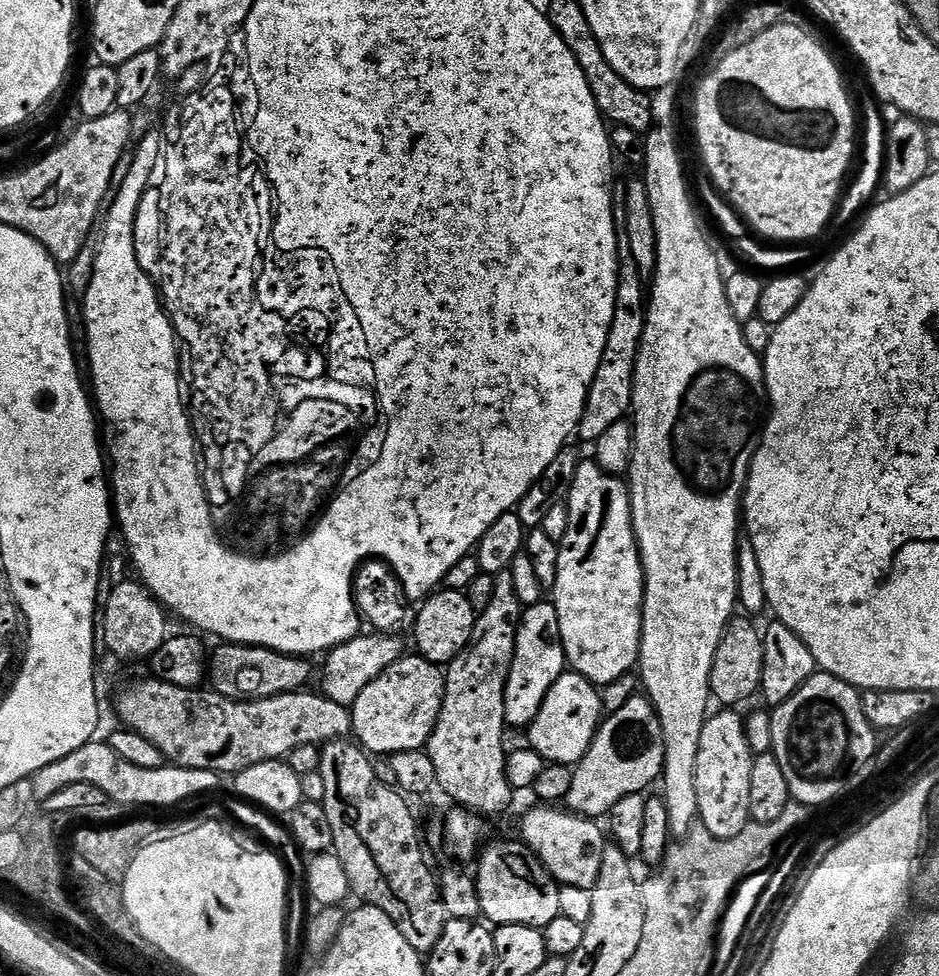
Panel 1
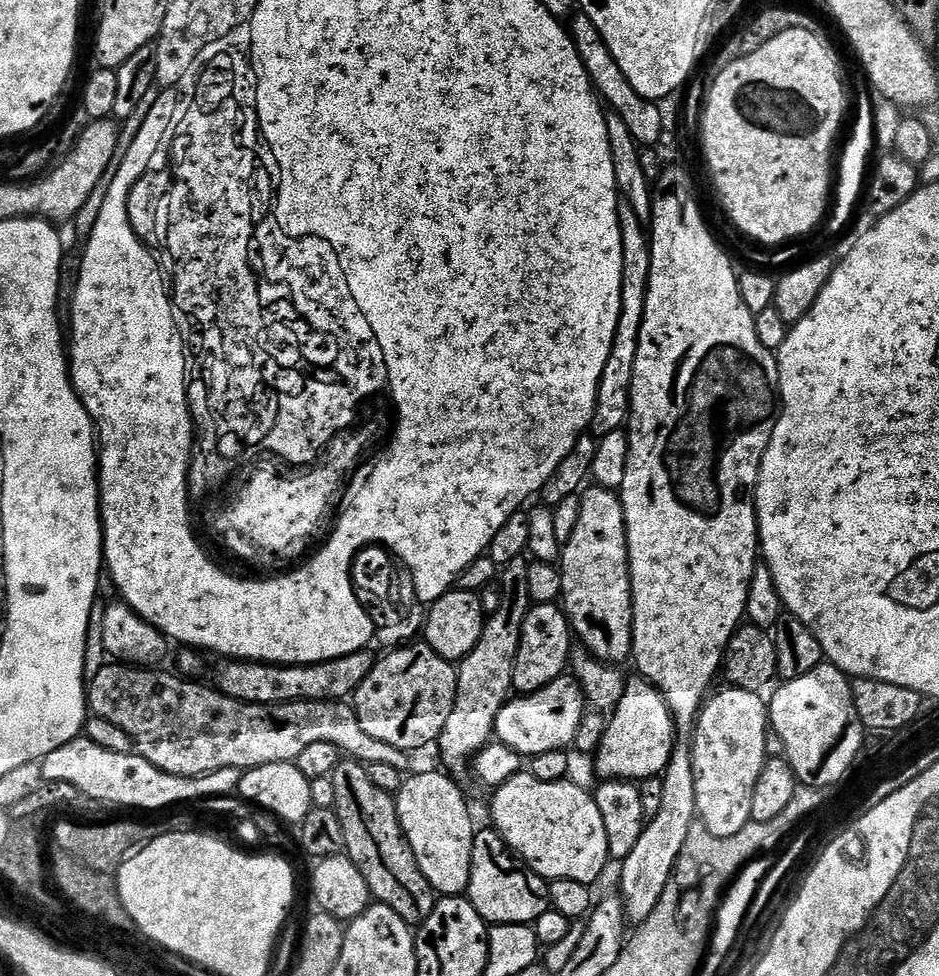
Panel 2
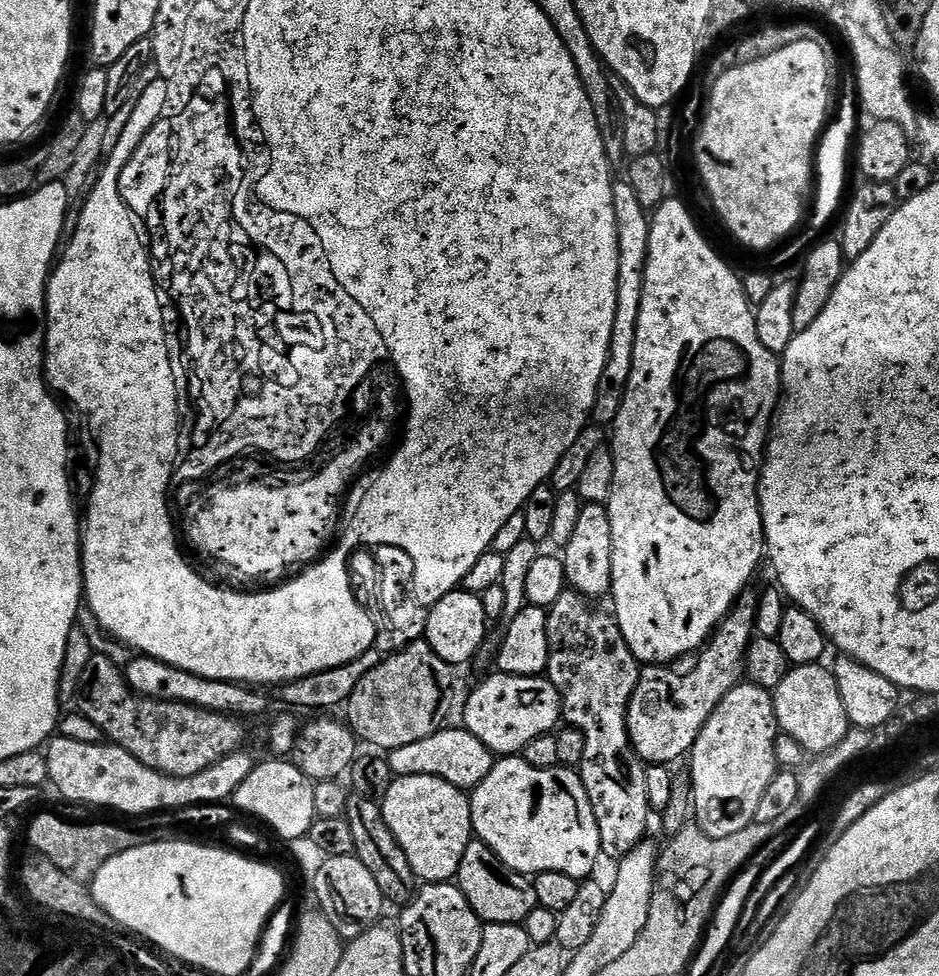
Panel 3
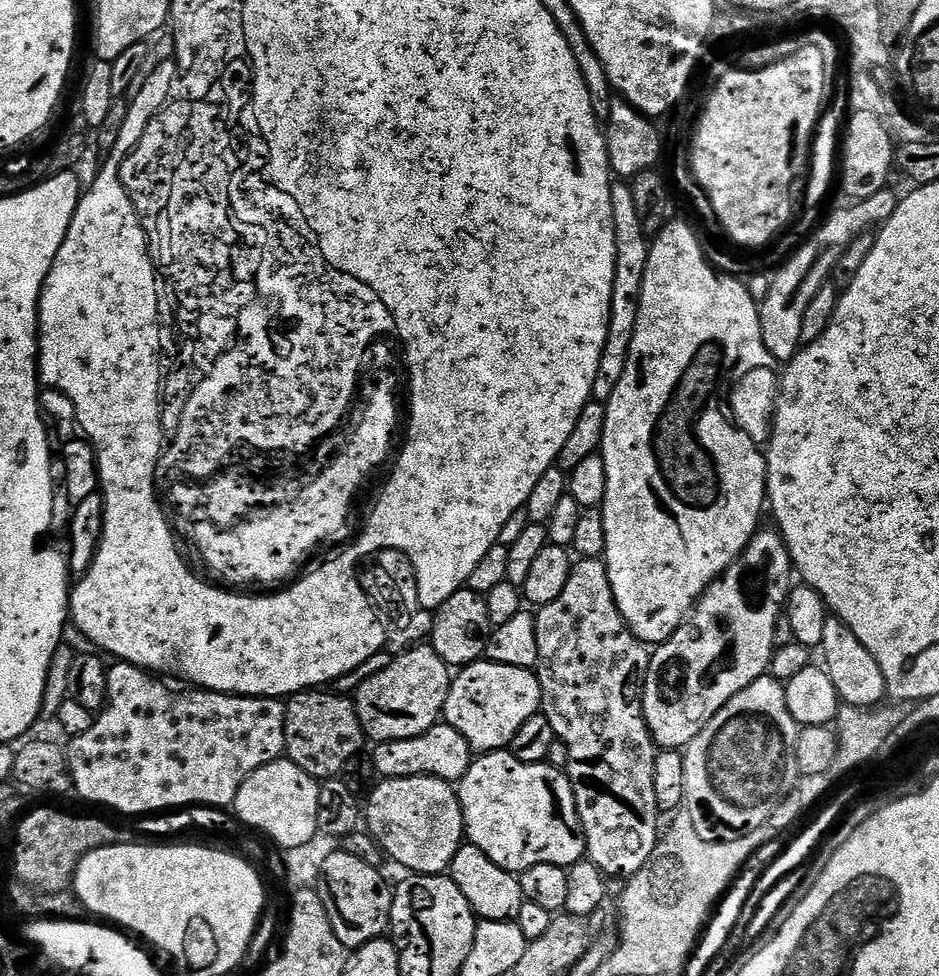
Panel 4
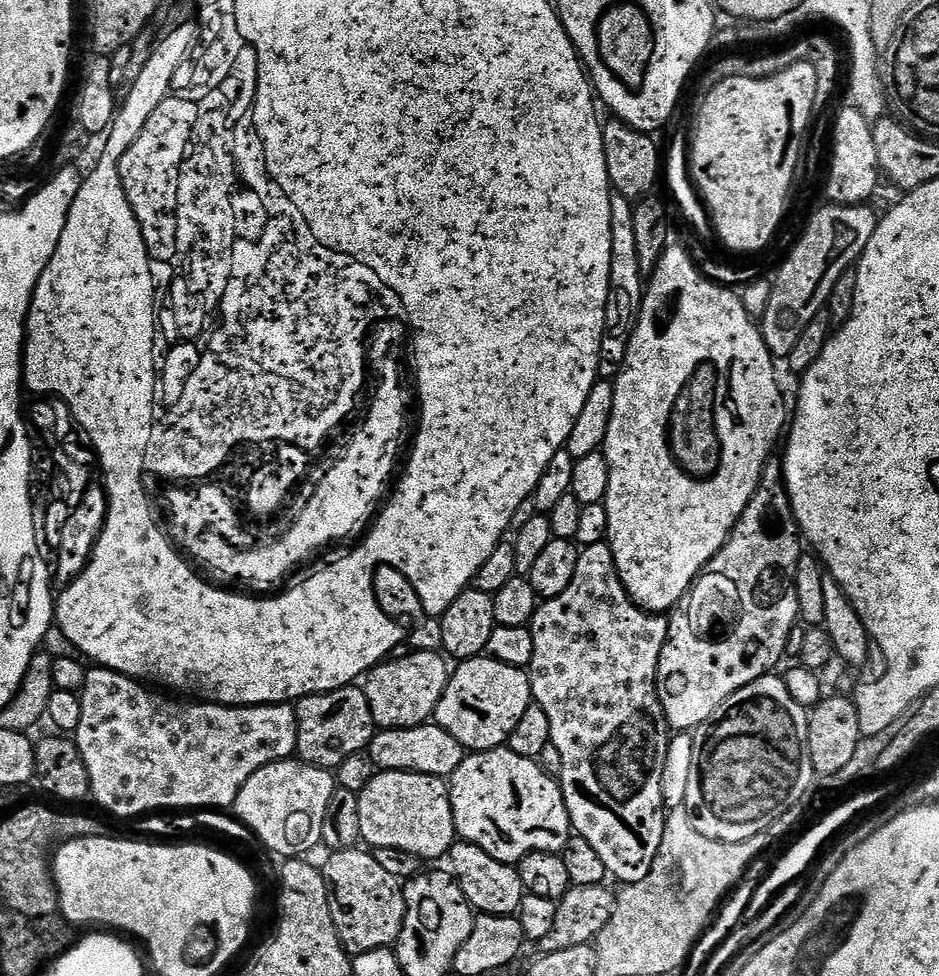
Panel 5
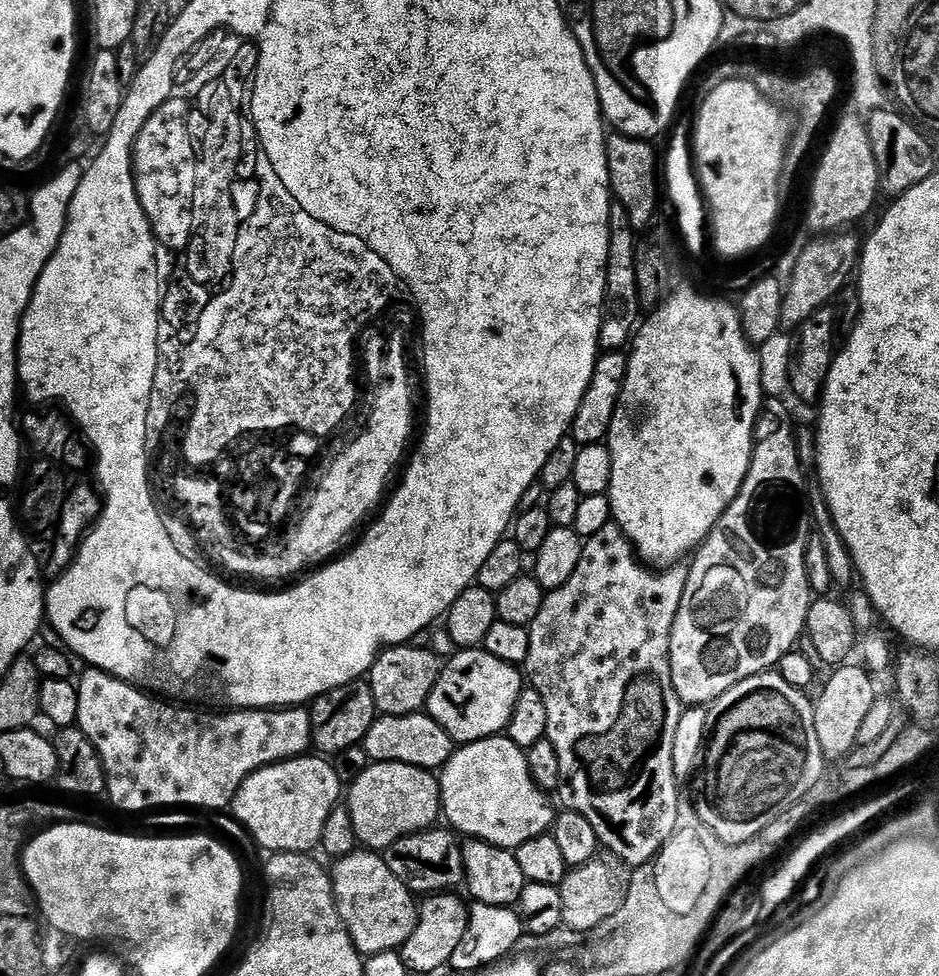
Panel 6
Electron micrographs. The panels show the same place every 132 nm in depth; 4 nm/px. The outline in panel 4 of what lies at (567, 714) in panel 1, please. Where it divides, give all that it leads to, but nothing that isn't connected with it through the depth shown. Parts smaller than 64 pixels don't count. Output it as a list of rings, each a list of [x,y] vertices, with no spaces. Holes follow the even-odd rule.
[[[487,658],[466,664],[455,673],[446,698],[443,723],[448,724],[472,747],[473,753],[498,752],[511,745],[514,734],[542,708],[540,679],[530,668],[506,666]]]

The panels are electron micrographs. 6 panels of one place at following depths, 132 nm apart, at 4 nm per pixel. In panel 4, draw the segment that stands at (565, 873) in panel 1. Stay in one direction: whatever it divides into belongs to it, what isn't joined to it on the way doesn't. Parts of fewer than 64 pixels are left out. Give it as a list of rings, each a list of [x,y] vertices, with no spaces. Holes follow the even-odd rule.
[[[508,750],[477,755],[470,770],[466,770],[466,774],[458,781],[458,795],[467,839],[507,872],[519,874],[539,864],[569,869],[585,859],[588,843],[584,840],[582,822],[578,818],[572,784],[561,769],[552,767],[550,763],[518,762],[518,758],[514,758]]]

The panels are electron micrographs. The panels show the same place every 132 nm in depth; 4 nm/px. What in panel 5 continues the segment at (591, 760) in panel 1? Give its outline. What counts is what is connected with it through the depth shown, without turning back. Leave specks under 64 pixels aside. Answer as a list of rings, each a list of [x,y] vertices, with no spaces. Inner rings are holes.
[[[769,462],[760,475],[756,497],[749,502],[742,518],[732,530],[732,537],[704,568],[688,595],[676,605],[668,621],[668,637],[658,662],[656,689],[669,729],[692,732],[705,724],[742,686],[769,675],[779,660],[785,659],[787,639],[800,620],[796,571],[802,555],[802,533],[792,509],[788,489],[784,486],[781,465]]]

